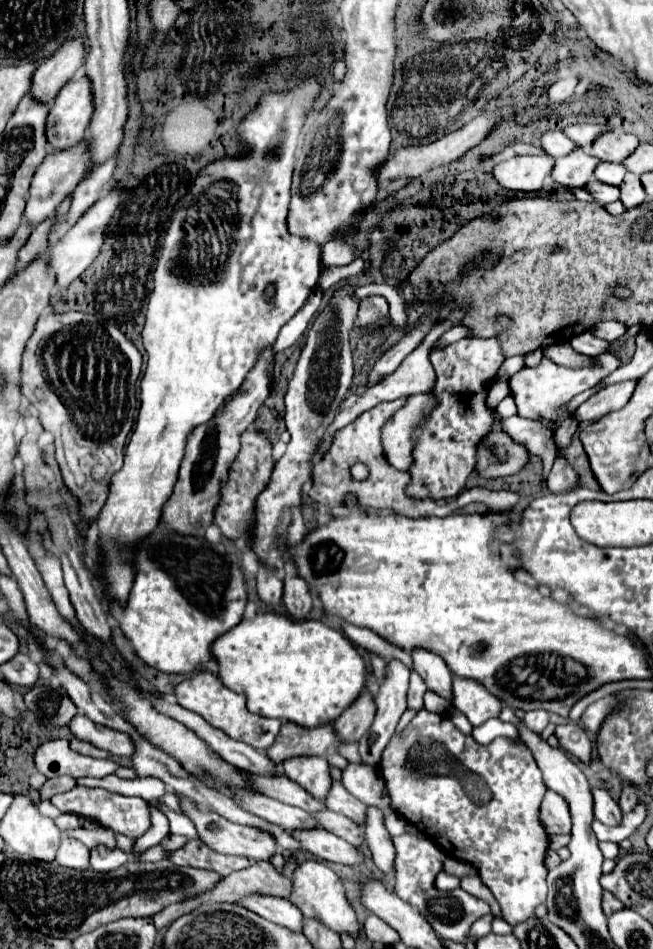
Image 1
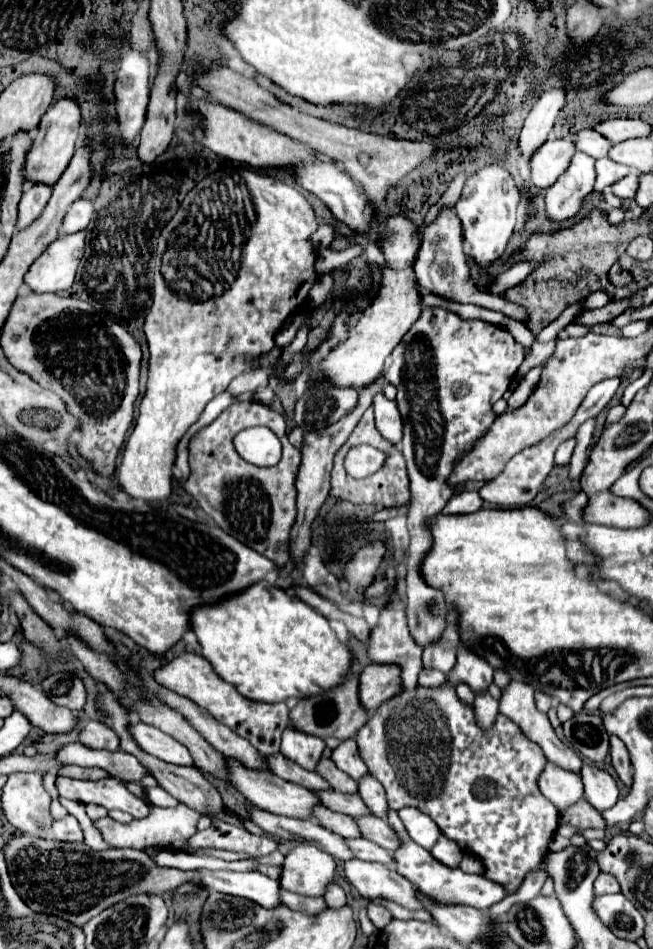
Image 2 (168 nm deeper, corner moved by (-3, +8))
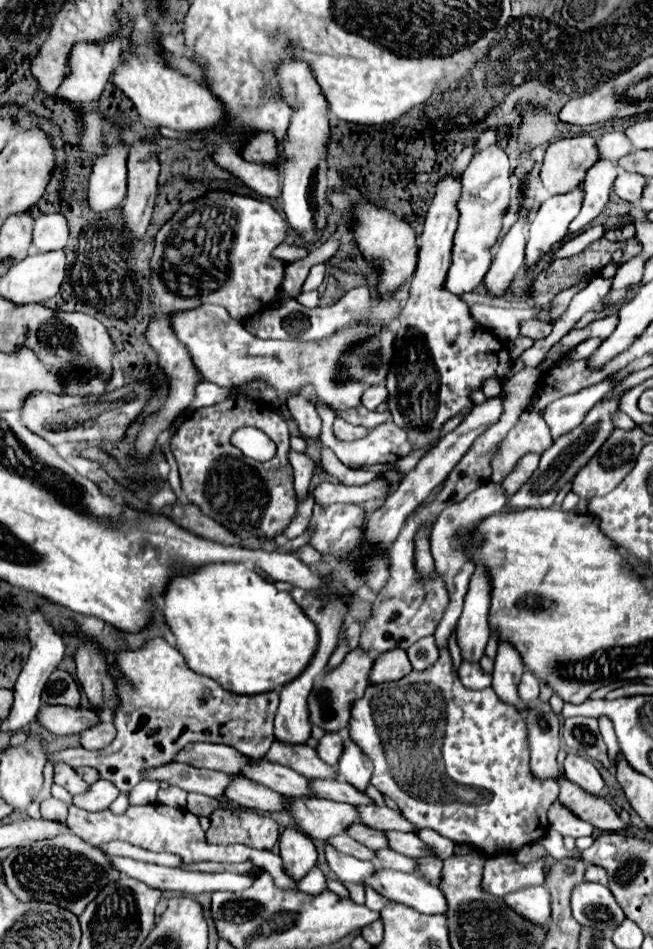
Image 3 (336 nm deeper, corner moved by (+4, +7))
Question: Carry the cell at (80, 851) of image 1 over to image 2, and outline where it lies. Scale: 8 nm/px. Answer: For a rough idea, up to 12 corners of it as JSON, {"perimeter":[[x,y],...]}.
{"perimeter":[[73,816],[53,822],[53,838],[83,842],[83,830]]}

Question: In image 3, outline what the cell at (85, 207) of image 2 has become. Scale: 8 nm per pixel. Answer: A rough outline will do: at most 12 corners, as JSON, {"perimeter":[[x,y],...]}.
{"perimeter":[[42,215],[34,221],[36,251],[64,249],[68,225],[64,215]]}

